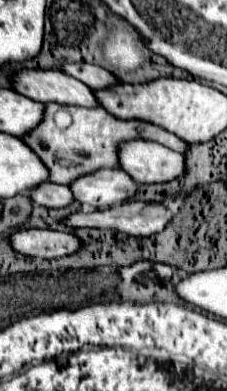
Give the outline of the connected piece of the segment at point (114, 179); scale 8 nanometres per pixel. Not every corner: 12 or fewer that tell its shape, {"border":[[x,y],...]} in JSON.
{"border":[[98,169],[68,183],[88,209],[120,205],[136,193],[122,169]]}

